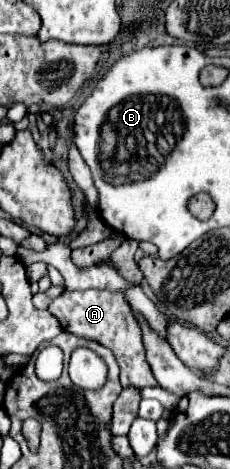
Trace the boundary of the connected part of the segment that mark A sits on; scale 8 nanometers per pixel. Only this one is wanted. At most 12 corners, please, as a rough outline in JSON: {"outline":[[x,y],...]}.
{"outline":[[64,291],[64,331],[114,351],[122,385],[156,385],[122,293]]}

